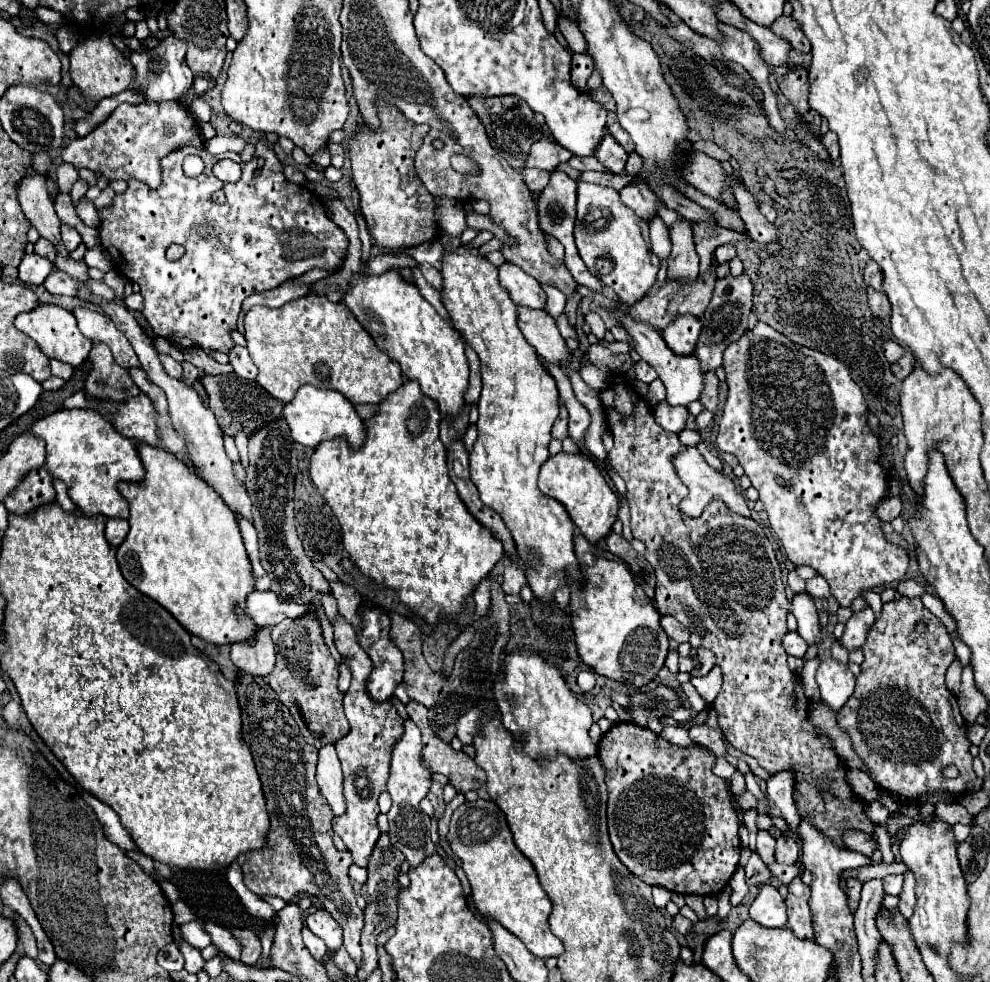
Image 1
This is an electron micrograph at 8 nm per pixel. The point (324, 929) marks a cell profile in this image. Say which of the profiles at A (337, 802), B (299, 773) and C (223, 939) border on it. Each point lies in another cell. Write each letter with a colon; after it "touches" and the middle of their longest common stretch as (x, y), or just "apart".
A: apart
B: touches (336, 920)
C: apart

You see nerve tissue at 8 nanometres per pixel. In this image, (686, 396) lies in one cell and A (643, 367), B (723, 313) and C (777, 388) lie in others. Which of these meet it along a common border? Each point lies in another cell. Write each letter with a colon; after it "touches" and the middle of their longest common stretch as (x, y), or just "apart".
A: touches (651, 367)
B: touches (700, 363)
C: apart

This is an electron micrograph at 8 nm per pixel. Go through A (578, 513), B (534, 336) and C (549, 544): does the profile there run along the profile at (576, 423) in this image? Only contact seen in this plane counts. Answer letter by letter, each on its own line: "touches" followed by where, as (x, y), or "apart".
A: touches (584, 453)
B: touches (550, 361)
C: touches (552, 378)

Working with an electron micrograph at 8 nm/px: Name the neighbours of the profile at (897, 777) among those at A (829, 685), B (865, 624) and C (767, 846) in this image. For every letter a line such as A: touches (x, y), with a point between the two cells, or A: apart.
A: touches (849, 696)
B: touches (867, 634)
C: apart

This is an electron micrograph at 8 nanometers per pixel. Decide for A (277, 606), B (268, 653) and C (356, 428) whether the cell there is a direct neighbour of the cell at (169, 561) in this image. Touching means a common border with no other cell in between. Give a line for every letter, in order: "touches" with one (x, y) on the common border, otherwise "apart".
A: touches (243, 604)
B: touches (245, 639)
C: apart

